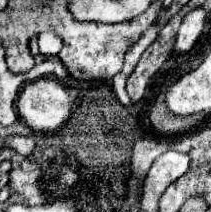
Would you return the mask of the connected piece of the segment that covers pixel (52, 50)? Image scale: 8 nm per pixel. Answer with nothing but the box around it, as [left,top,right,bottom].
[38,33,62,55]

